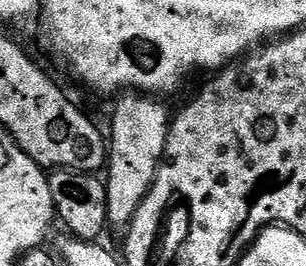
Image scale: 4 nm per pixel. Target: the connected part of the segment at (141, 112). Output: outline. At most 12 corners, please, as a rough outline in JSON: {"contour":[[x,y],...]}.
{"contour":[[125,93],[107,143],[110,224],[128,225],[165,156],[171,111]]}

